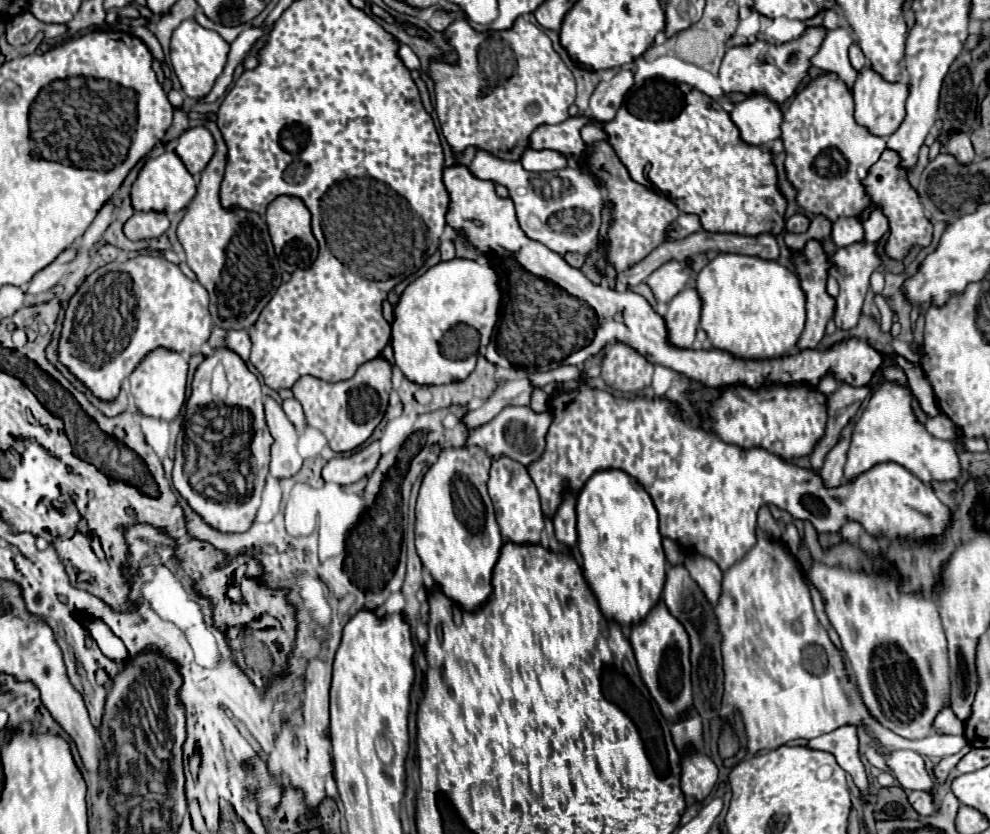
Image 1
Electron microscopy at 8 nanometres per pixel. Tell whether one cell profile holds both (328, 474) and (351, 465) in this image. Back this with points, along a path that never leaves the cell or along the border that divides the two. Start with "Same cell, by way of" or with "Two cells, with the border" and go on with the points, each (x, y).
Same cell, by way of (339, 465)

